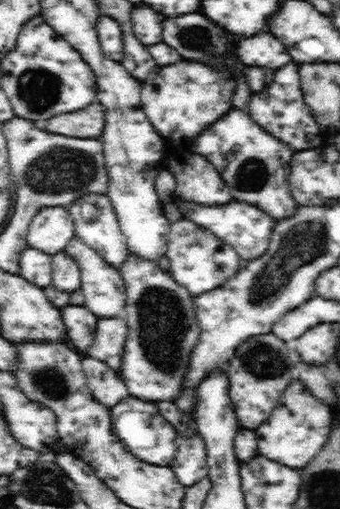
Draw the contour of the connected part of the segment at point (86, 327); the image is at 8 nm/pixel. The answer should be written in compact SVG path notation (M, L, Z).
M67 304L61 308L61 312L66 334L69 336L73 349L87 351L93 343L94 333L100 317L84 305Z

